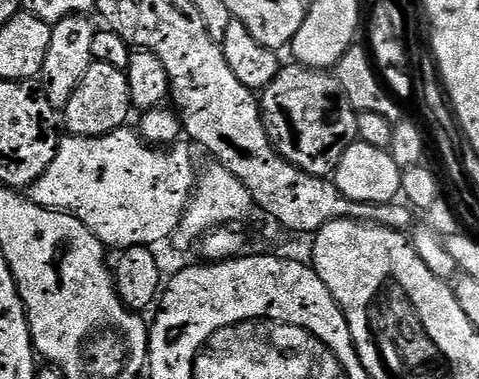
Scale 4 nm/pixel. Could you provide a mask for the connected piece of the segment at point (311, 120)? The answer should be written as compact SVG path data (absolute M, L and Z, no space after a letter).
M283 65L276 80L261 91L262 123L281 158L312 176L329 179L344 152L358 141L359 111L344 96L344 88L333 73L289 65Z

